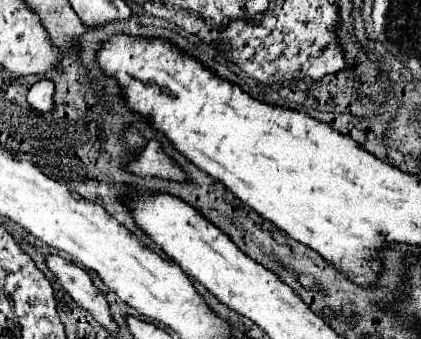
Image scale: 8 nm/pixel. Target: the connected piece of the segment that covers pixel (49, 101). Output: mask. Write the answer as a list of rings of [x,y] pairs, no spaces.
[[[47,79],[35,83],[27,93],[27,103],[39,113],[53,111],[53,83],[49,83]]]

